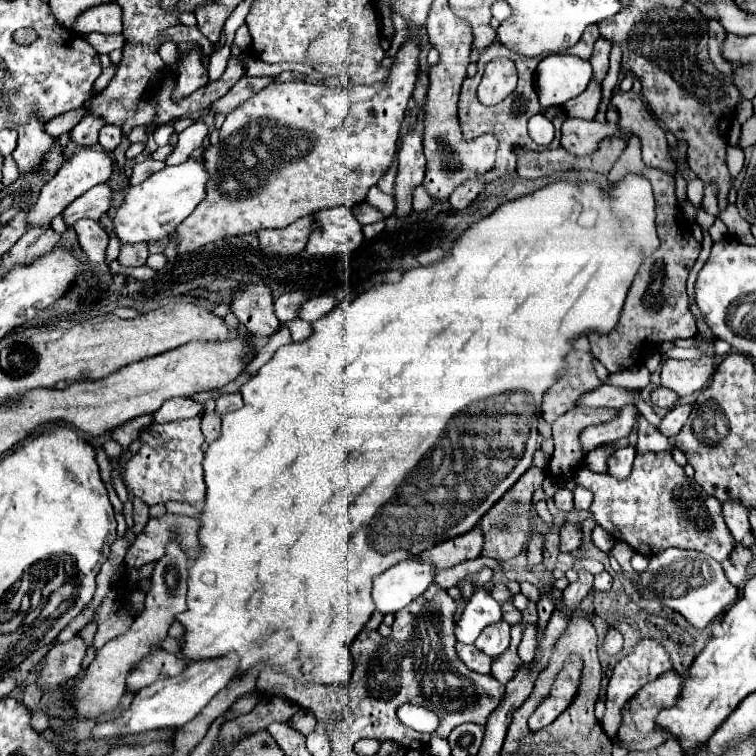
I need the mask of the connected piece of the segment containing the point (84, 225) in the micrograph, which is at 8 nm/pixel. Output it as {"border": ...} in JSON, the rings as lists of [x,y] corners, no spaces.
{"border":[[[79,219],[73,229],[77,231],[81,249],[85,251],[89,263],[105,265],[105,249],[109,243],[107,231],[99,225],[99,221],[93,219]]]}

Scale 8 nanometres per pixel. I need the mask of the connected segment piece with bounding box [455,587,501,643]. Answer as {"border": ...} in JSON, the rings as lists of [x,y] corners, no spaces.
{"border":[[[475,587],[461,619],[455,623],[455,637],[461,643],[473,643],[484,627],[501,621],[501,605],[485,587]]]}

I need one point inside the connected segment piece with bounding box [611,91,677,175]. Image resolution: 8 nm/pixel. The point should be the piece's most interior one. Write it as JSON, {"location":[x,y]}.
{"location":[634,116]}

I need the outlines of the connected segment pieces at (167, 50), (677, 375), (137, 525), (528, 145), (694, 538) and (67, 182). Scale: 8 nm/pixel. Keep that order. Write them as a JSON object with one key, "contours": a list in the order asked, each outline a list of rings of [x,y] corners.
{"contours":[[[[167,41],[167,43],[163,45],[163,63],[165,63],[167,67],[173,67],[173,65],[177,63],[177,45],[171,43],[171,41]]],[[[697,333],[695,339],[697,349],[701,351],[699,359],[669,359],[661,365],[661,385],[673,389],[679,397],[687,397],[695,391],[701,391],[715,375],[715,341],[703,339],[701,333]]],[[[133,499],[133,531],[135,533],[141,533],[143,531],[143,527],[145,527],[145,523],[147,523],[147,519],[149,519],[149,513],[147,513],[147,505],[141,501],[141,499]]],[[[493,43],[493,45],[489,45],[489,47],[481,53],[479,59],[497,59],[497,57],[513,59],[513,63],[517,65],[517,71],[519,71],[519,85],[517,85],[517,89],[515,89],[507,99],[503,99],[501,103],[497,103],[497,105],[493,105],[493,107],[487,107],[487,105],[481,105],[481,103],[477,101],[477,83],[479,83],[477,77],[483,75],[485,63],[479,61],[479,63],[477,63],[477,75],[465,79],[463,89],[461,89],[461,99],[459,99],[459,119],[461,119],[463,135],[469,137],[469,139],[475,139],[475,137],[479,137],[479,135],[491,133],[491,135],[495,135],[495,137],[499,139],[499,149],[497,149],[497,163],[495,163],[495,167],[493,167],[489,173],[479,175],[479,179],[473,179],[473,181],[463,183],[463,185],[457,187],[455,193],[449,197],[449,203],[451,203],[455,209],[467,209],[467,207],[471,207],[473,201],[479,197],[479,193],[485,189],[485,185],[493,183],[495,179],[501,179],[501,177],[507,175],[507,173],[513,173],[515,167],[517,167],[517,155],[515,155],[515,149],[517,149],[517,147],[523,149],[523,151],[547,151],[547,149],[557,149],[557,147],[559,147],[559,135],[561,135],[559,129],[561,129],[561,125],[563,125],[563,121],[565,121],[565,115],[563,115],[563,109],[561,109],[561,107],[547,111],[549,119],[557,117],[557,121],[553,121],[553,125],[555,125],[555,129],[557,129],[557,135],[555,135],[555,139],[553,139],[551,145],[541,147],[541,145],[533,143],[531,137],[527,135],[527,121],[529,121],[529,117],[541,111],[539,99],[537,99],[537,93],[535,93],[535,79],[533,79],[535,67],[537,67],[537,63],[541,61],[541,57],[531,57],[531,59],[517,57],[513,51],[501,47],[499,43]]],[[[669,451],[637,453],[633,471],[627,479],[615,479],[605,473],[593,473],[583,467],[575,475],[575,483],[593,491],[591,513],[595,521],[615,539],[629,543],[637,553],[653,557],[669,547],[701,551],[723,563],[735,547],[729,533],[721,503],[707,495],[695,481],[689,481]]],[[[83,147],[79,149],[79,153],[75,153],[41,189],[37,203],[33,205],[33,209],[29,209],[27,213],[27,225],[29,227],[47,227],[51,225],[53,217],[57,217],[71,201],[75,201],[77,197],[81,197],[87,189],[105,183],[113,173],[113,163],[111,157],[105,151],[91,151],[91,147]]]]}

